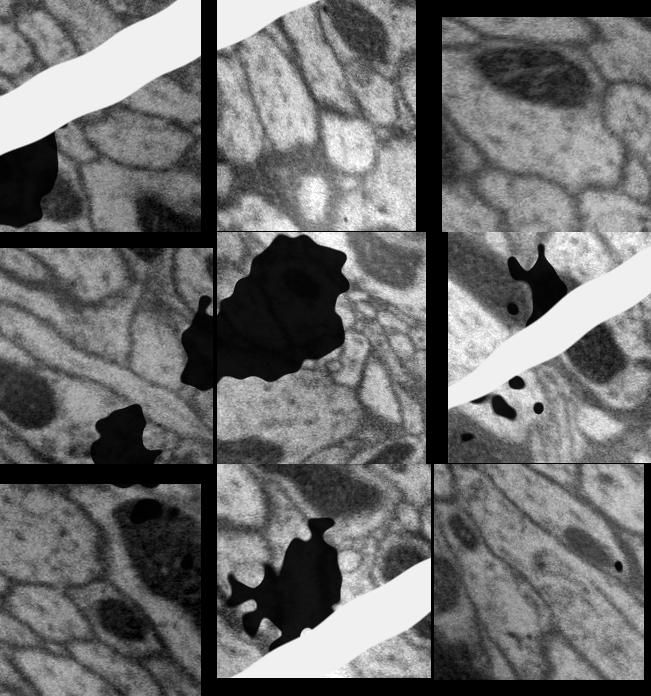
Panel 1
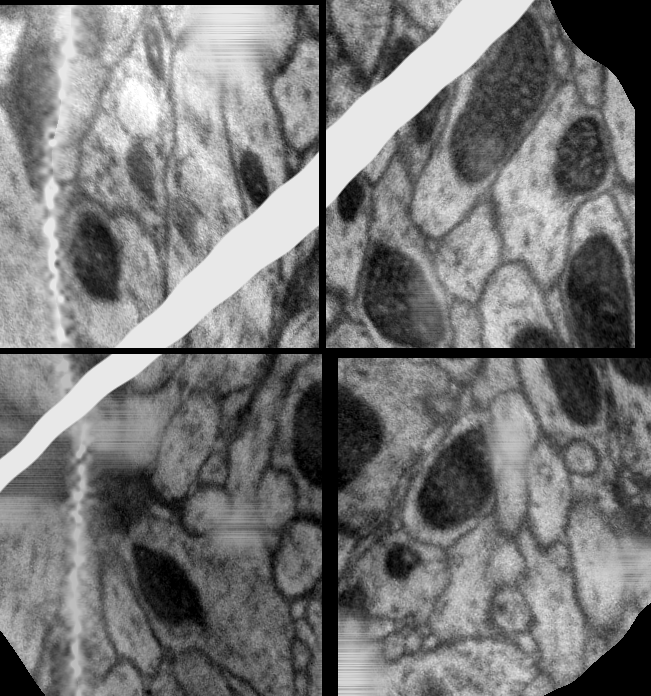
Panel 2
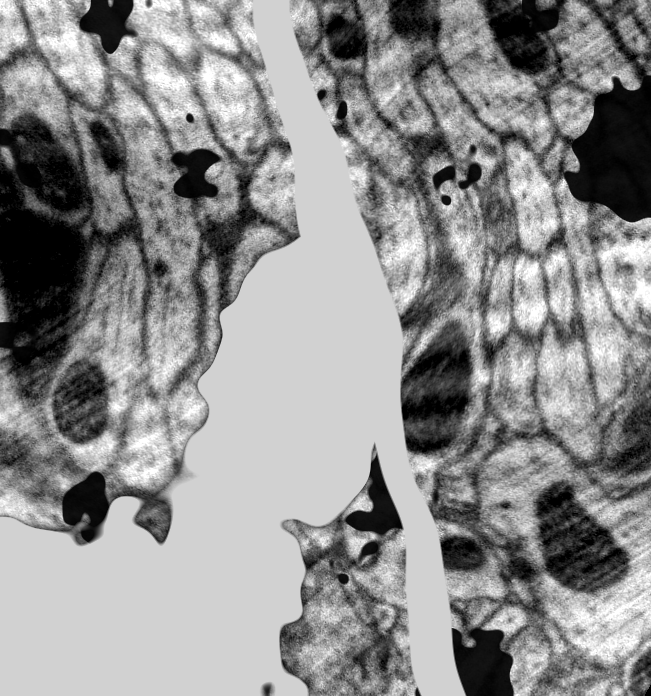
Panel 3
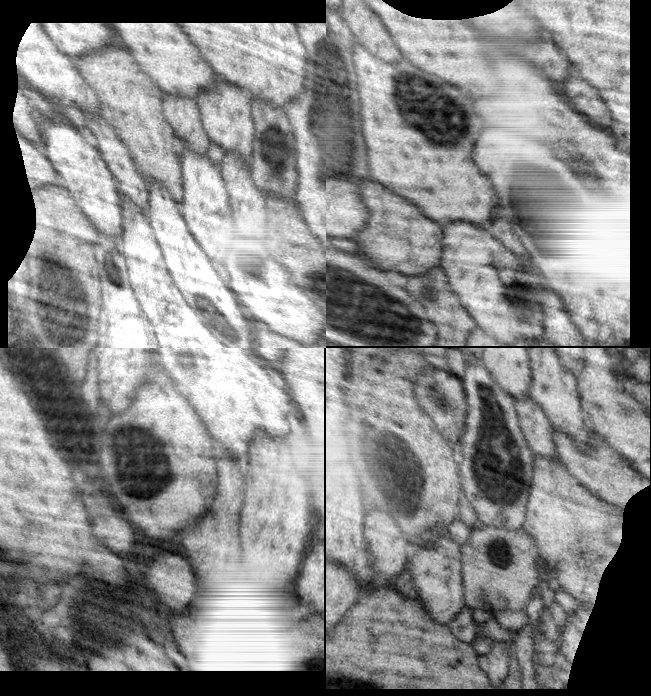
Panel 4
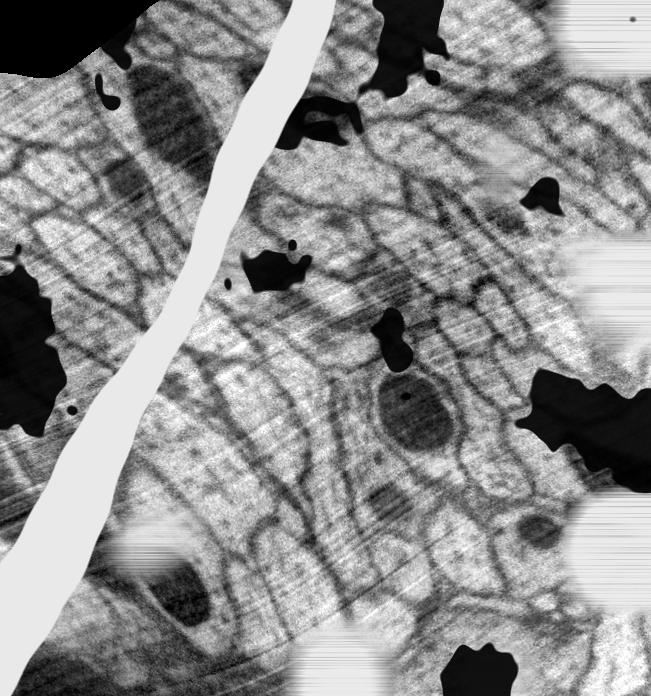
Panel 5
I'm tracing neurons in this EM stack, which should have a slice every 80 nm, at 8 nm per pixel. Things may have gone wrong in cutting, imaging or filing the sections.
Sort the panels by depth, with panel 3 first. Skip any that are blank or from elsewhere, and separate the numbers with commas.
3, 5, 1, 4, 2

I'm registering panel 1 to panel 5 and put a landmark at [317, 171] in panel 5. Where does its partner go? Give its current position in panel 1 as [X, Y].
[524, 131]

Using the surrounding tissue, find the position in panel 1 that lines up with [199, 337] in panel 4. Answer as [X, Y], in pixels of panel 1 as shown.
[587, 581]

